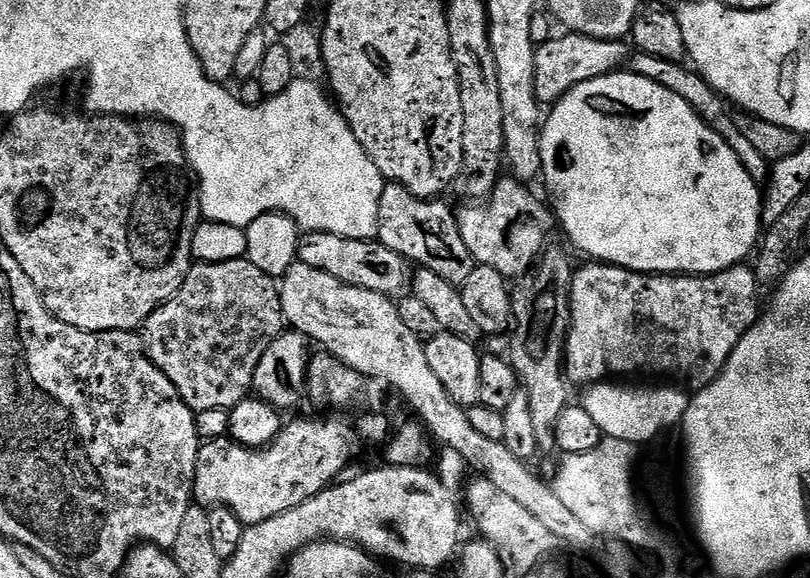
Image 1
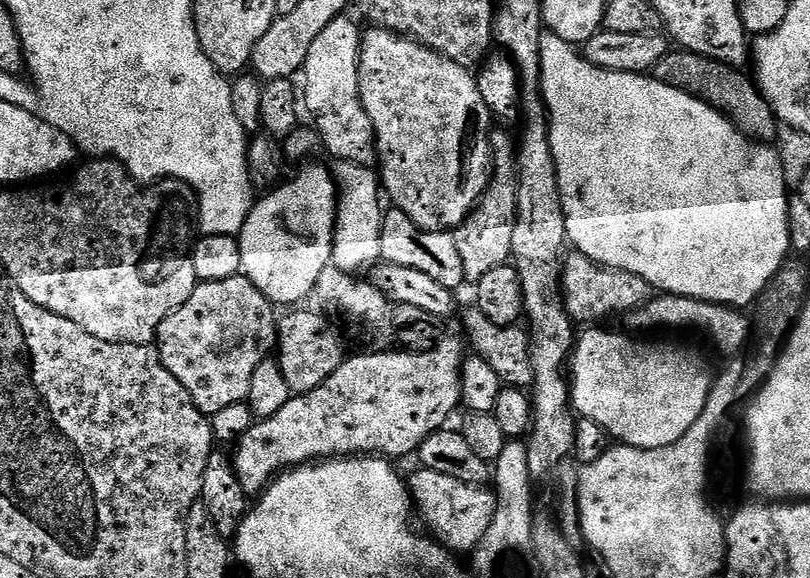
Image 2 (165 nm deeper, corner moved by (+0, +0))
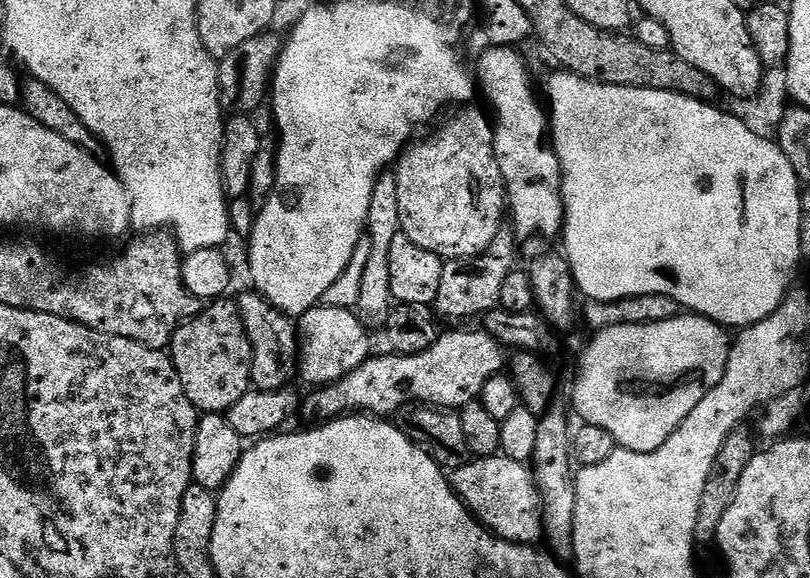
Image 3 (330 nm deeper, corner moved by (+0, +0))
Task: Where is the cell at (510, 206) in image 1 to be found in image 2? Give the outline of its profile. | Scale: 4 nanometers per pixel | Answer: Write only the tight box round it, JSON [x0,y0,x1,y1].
[560,250,654,326]

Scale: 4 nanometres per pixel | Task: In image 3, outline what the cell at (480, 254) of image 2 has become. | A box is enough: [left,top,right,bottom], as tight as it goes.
[434,230,518,320]

